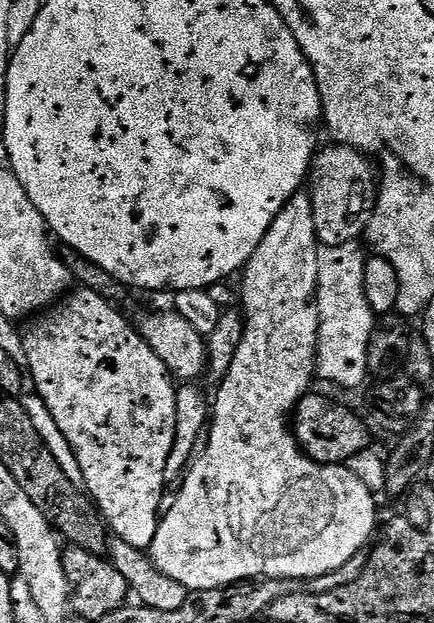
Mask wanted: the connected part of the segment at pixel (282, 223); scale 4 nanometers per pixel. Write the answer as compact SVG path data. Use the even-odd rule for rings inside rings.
M301 189L293 195L292 200L278 213L276 220L270 225L266 237L258 245L258 249L243 268L244 284L240 287L240 299L244 302L246 314L245 333L233 363L219 384L220 392L216 395L216 416L212 419L212 432L208 435L208 448L204 456L196 463L196 468L184 479L180 492L176 495L176 504L167 508L161 518L160 528L150 548L150 558L156 568L166 577L178 581L189 592L209 591L219 587L229 587L232 583L243 583L259 579L320 579L331 571L340 571L364 546L369 546L368 538L376 531L376 499L371 489L347 466L331 463L315 463L310 456L304 454L304 448L296 441L293 428L290 426L290 416L305 395L313 390L312 378L318 375L318 352L320 349L320 308L316 297L318 273L322 262L322 247L316 237L314 225L314 209L312 196L307 190Z

